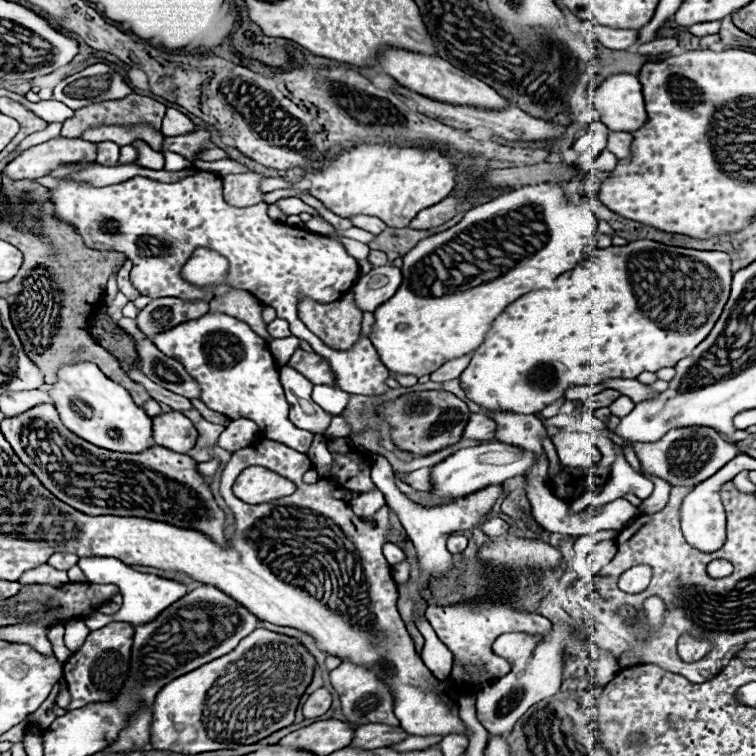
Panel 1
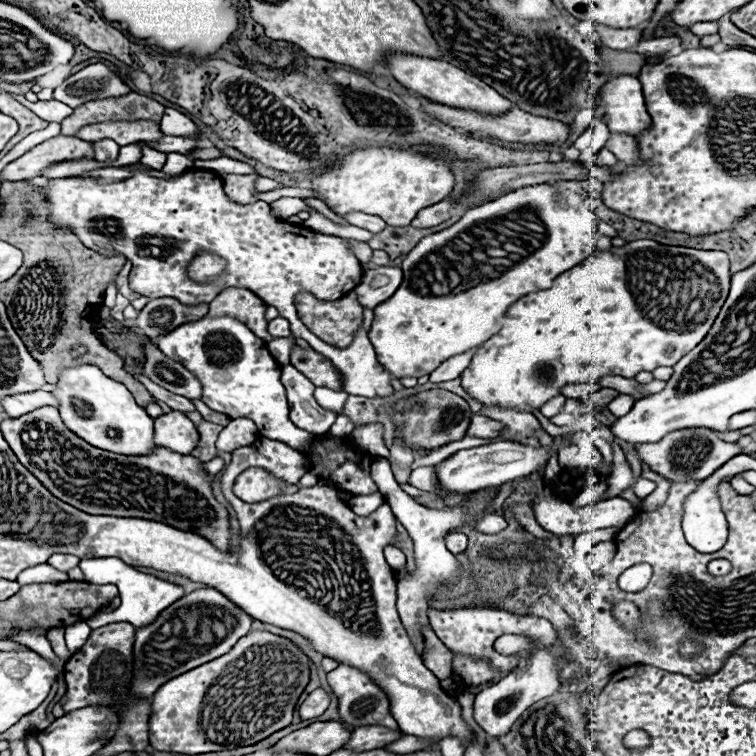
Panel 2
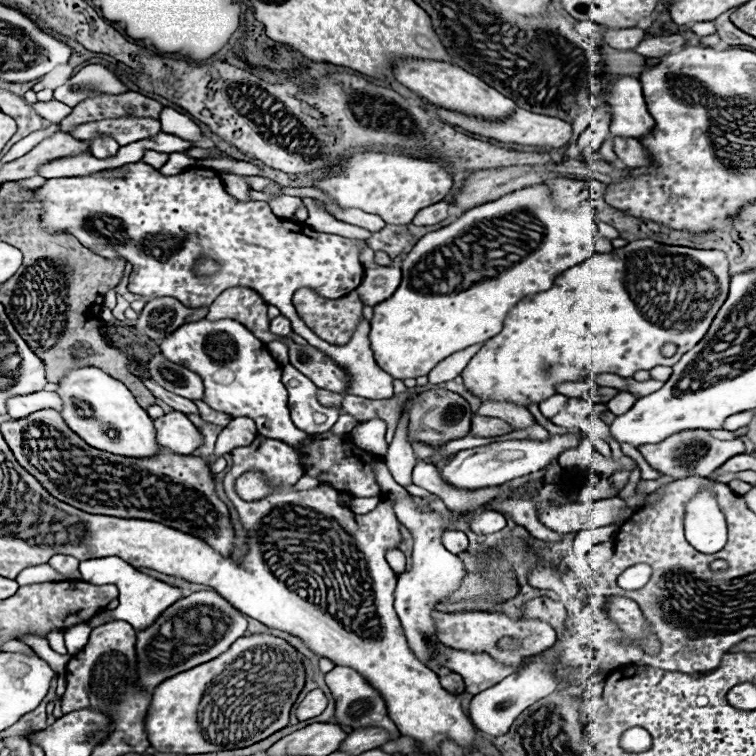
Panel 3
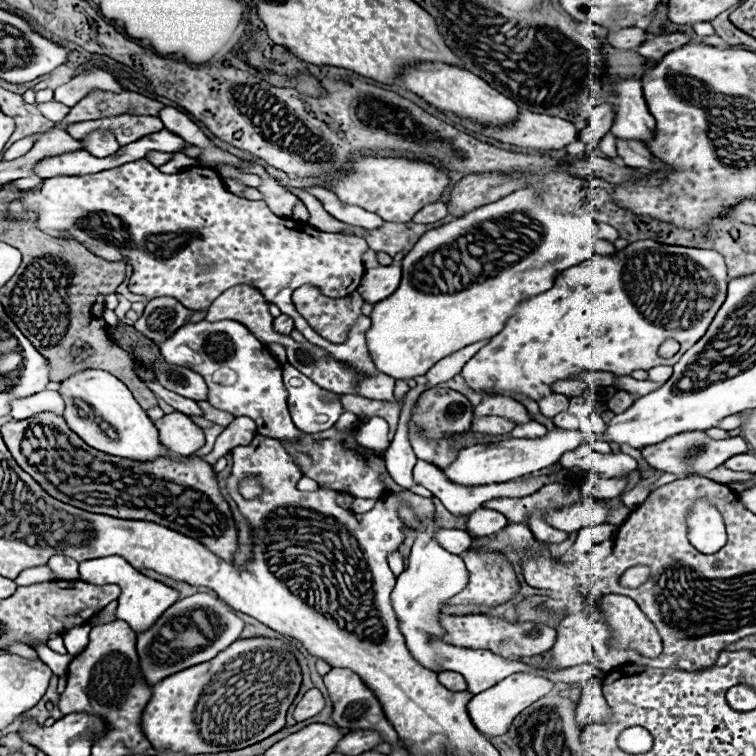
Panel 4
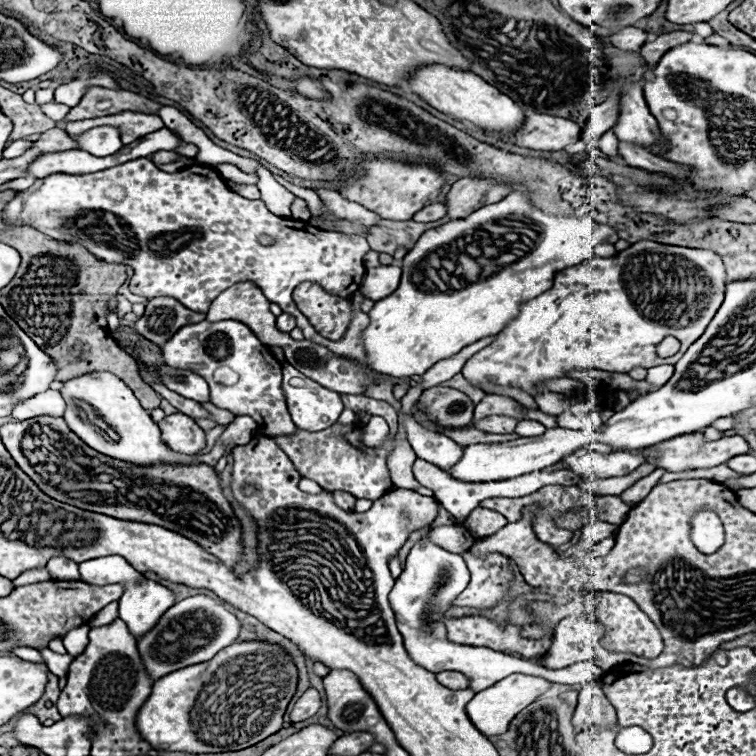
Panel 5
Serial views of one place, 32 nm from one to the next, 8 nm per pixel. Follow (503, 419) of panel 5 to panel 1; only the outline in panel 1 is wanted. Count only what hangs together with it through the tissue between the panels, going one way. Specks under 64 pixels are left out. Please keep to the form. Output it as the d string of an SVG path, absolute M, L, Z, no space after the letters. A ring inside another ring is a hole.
M472 414L470 422L464 430L464 438L492 440L496 436L496 428L498 428L498 424L492 418L488 418L486 414Z

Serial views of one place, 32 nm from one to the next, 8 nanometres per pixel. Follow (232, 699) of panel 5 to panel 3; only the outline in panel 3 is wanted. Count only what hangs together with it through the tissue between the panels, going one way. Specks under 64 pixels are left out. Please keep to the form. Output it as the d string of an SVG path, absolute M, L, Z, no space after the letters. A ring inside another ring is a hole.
M252 634L238 638L226 652L206 664L170 676L154 688L150 708L146 712L146 734L156 752L208 754L220 750L236 750L256 744L288 724L290 708L304 686L302 654L286 640L270 634Z

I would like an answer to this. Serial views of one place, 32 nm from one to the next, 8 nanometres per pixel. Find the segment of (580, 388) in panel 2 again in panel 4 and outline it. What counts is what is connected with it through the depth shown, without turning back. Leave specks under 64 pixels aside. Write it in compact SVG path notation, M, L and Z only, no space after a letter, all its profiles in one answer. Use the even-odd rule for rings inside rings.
M556 380L554 384L550 384L550 388L552 388L552 392L572 398L584 395L590 386L582 380Z

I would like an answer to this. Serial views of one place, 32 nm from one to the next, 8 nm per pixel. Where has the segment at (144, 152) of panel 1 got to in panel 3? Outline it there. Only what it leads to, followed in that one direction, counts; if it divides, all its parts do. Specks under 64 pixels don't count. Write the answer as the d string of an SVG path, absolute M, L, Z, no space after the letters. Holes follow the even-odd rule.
M150 150L150 152L144 154L144 160L146 160L146 164L150 164L150 166L154 166L154 168L160 168L160 166L164 166L164 164L168 162L168 154Z

